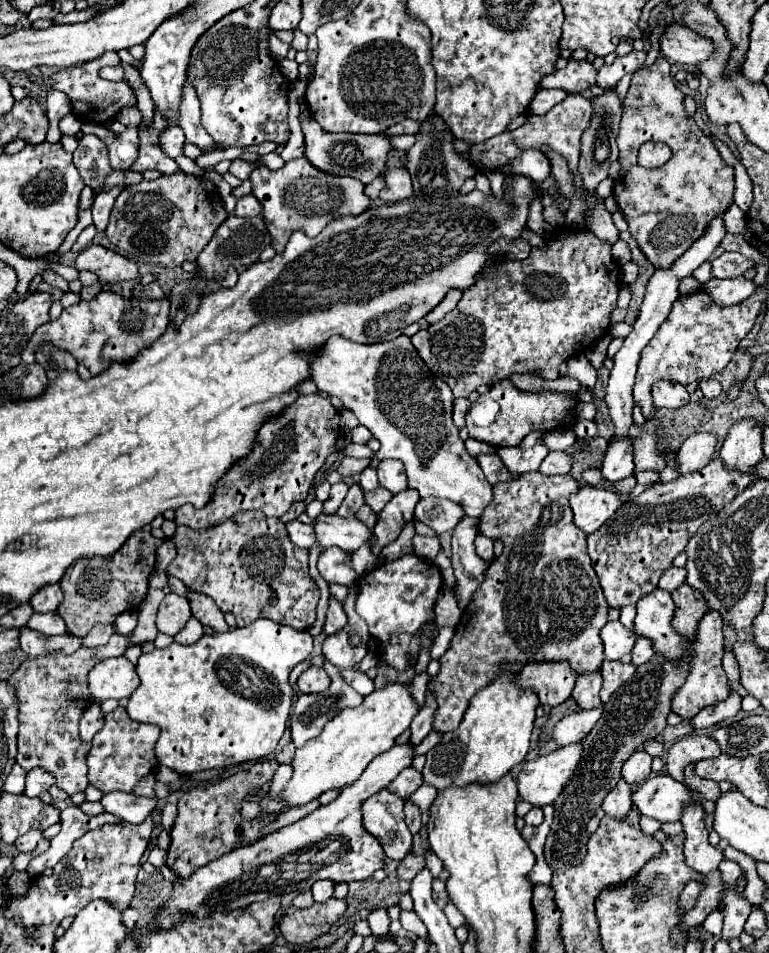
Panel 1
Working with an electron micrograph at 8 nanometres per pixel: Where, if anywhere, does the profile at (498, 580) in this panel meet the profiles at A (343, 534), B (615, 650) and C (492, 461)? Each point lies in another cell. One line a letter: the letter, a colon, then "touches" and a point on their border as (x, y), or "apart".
A: apart
B: touches (602, 639)
C: touches (506, 482)

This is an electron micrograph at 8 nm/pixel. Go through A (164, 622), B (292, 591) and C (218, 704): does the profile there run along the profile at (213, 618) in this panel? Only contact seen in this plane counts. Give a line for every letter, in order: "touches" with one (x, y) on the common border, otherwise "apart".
A: touches (189, 605)
B: touches (208, 596)
C: touches (222, 631)

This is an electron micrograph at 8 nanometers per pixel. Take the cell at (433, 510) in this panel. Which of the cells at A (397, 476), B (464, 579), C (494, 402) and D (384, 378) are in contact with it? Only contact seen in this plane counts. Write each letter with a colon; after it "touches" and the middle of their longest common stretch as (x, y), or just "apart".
A: apart
B: touches (458, 523)
C: apart
D: touches (446, 498)

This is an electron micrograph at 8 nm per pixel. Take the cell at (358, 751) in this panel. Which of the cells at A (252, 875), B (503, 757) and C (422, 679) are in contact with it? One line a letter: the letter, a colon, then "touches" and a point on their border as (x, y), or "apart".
A: touches (368, 764)
B: apart
C: touches (413, 696)

